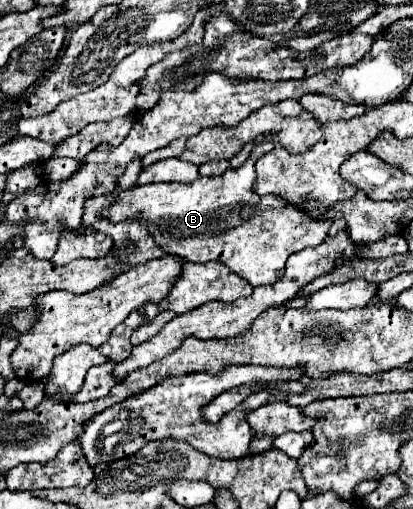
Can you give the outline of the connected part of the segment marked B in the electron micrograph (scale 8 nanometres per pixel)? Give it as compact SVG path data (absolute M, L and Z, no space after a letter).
M262 144L260 148L256 146L252 156L236 170L228 170L224 176L218 178L198 178L192 184L178 184L178 182L170 182L170 184L146 184L146 186L138 186L138 188L130 188L124 190L120 196L116 196L116 200L112 202L112 206L104 208L100 212L102 218L118 224L124 220L146 220L148 224L148 232L152 234L154 242L168 254L176 254L180 258L186 258L188 262L210 262L210 260L218 260L222 264L226 264L232 272L236 272L238 276L246 278L252 286L260 286L260 284L274 284L276 280L282 278L284 272L284 264L288 260L290 254L296 254L308 246L318 246L328 232L330 222L322 222L320 220L312 220L306 212L294 208L292 204L288 204L286 200L278 198L278 196L258 196L252 192L252 184L256 178L254 172L254 164L256 158L262 156Z

